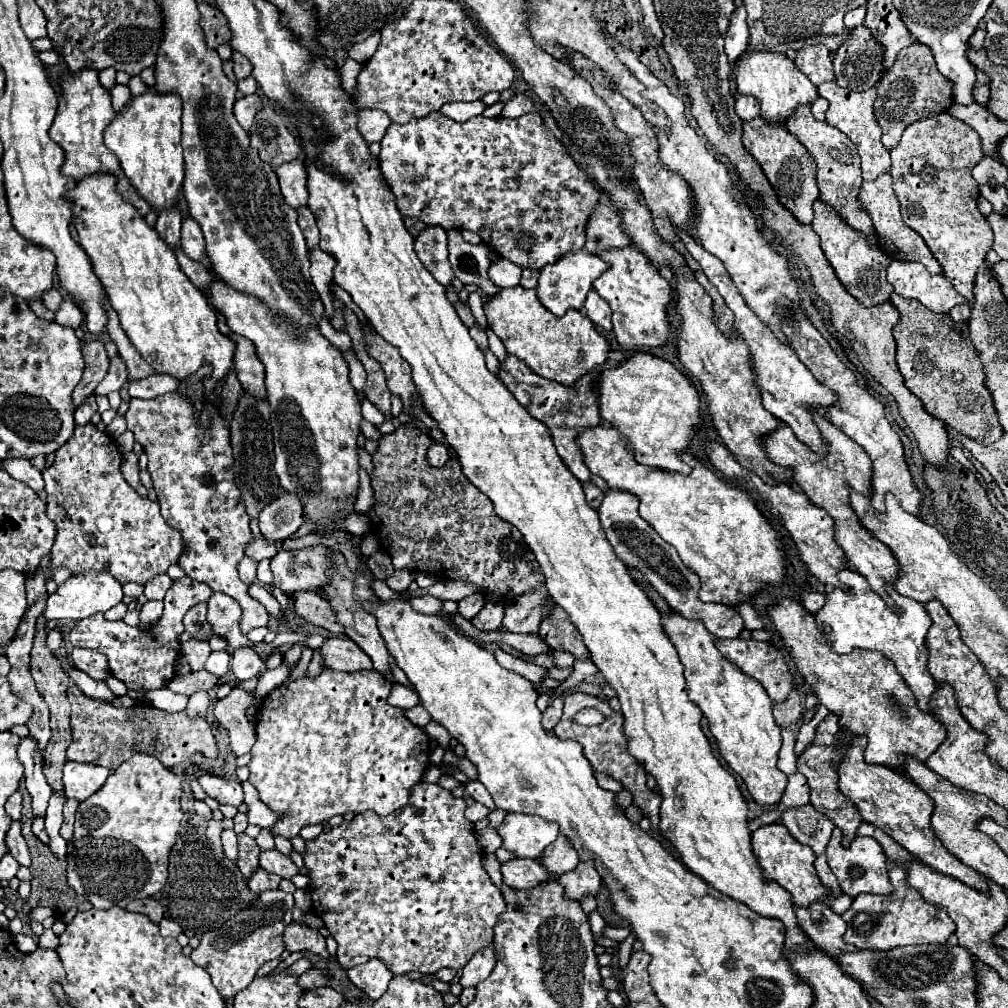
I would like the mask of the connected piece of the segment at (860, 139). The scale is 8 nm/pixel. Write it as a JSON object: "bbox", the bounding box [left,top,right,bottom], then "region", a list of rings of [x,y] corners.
{"bbox":[818,83,890,181],"region":[[[824,83],[818,87],[818,95],[830,101],[830,109],[826,113],[826,121],[834,127],[838,127],[842,133],[848,135],[848,139],[856,145],[856,151],[860,155],[862,161],[862,177],[866,181],[874,181],[880,173],[888,173],[890,169],[890,153],[888,149],[884,149],[882,141],[880,141],[880,125],[876,125],[876,117],[872,113],[872,105],[874,105],[874,97],[876,97],[876,87],[862,91],[862,93],[854,93],[848,89],[842,89],[836,83]]]}

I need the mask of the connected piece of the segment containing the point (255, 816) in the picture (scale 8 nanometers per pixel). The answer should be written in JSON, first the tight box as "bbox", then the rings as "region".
{"bbox":[242,781,282,829],"region":[[[246,781],[246,783],[242,783],[242,787],[244,787],[244,793],[246,793],[244,803],[248,805],[248,821],[254,823],[254,825],[258,825],[258,827],[266,827],[266,829],[274,827],[282,819],[282,815],[274,813],[270,807],[266,807],[260,801],[258,791],[256,791],[256,787],[252,783]]]}

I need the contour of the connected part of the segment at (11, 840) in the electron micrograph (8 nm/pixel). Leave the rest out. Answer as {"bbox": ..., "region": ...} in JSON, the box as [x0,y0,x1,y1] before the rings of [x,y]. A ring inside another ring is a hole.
{"bbox":[6,821,30,867],"region":[[[12,821],[8,833],[6,833],[6,845],[10,855],[18,861],[20,867],[30,867],[30,853],[26,849],[26,841],[20,833],[20,821]]]}

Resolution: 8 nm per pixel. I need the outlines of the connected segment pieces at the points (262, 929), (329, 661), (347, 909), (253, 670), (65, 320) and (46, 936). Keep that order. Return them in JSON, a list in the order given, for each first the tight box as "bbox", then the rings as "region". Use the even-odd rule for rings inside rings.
[{"bbox":[190,889,294,1001],"region":[[[266,889],[256,897],[256,901],[252,901],[252,905],[240,909],[240,913],[232,915],[222,927],[210,929],[200,937],[200,945],[192,951],[190,959],[208,971],[214,987],[224,1001],[232,1001],[238,991],[246,989],[250,981],[254,981],[256,971],[266,961],[278,959],[284,953],[286,943],[282,939],[282,933],[292,921],[292,907],[294,897],[290,893],[276,891],[272,903],[272,915],[276,921],[270,922],[270,889]]]},{"bbox":[318,637,372,673],"region":[[[330,637],[318,651],[322,655],[322,667],[326,669],[344,671],[344,673],[372,669],[370,657],[350,639]]]},{"bbox":[304,783,506,975],"region":[[[416,783],[414,789],[410,791],[408,805],[396,809],[394,813],[390,813],[386,817],[380,817],[374,811],[358,813],[358,815],[354,815],[354,819],[342,821],[338,827],[332,827],[328,833],[320,833],[314,841],[306,841],[304,865],[306,865],[308,877],[310,877],[308,891],[310,891],[310,897],[312,897],[312,911],[322,919],[328,933],[336,939],[336,943],[338,943],[336,959],[344,969],[356,967],[356,965],[366,963],[370,959],[380,959],[382,963],[386,963],[386,967],[394,975],[404,975],[404,973],[410,973],[410,971],[420,971],[424,975],[434,975],[442,967],[462,969],[472,959],[472,953],[476,953],[476,949],[482,949],[484,945],[492,943],[494,925],[498,921],[498,915],[506,909],[506,905],[504,905],[504,897],[502,897],[500,889],[490,881],[488,873],[482,867],[482,855],[484,853],[478,845],[474,825],[464,817],[464,809],[466,809],[466,801],[456,799],[450,791],[442,789],[440,785],[436,785],[436,783]]]},{"bbox":[232,647,262,681],"region":[[[244,647],[244,649],[236,649],[232,653],[232,671],[238,677],[238,681],[246,681],[258,675],[262,667],[262,659],[256,655],[256,651],[252,647]]]},{"bbox":[56,297,82,329],"region":[[[64,297],[60,307],[58,307],[58,311],[56,311],[56,321],[76,329],[82,323],[82,311],[72,303],[70,297]]]},{"bbox":[38,929,58,949],"region":[[[44,929],[44,933],[38,937],[38,947],[48,947],[48,949],[56,949],[58,945],[58,937],[54,935],[52,929]]]}]

